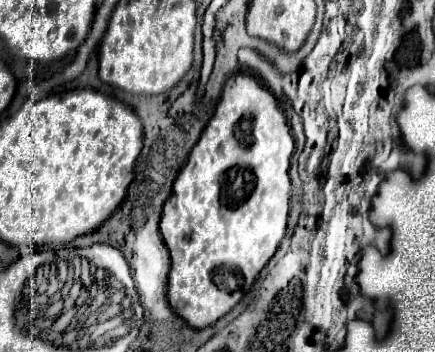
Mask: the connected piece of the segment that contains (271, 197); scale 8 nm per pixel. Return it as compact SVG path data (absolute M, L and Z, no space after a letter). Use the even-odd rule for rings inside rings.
M246 72L230 76L214 116L172 186L160 220L160 232L172 258L166 296L172 310L192 328L212 326L228 314L252 288L260 270L282 242L290 210L288 166L292 152L294 140L276 96Z

